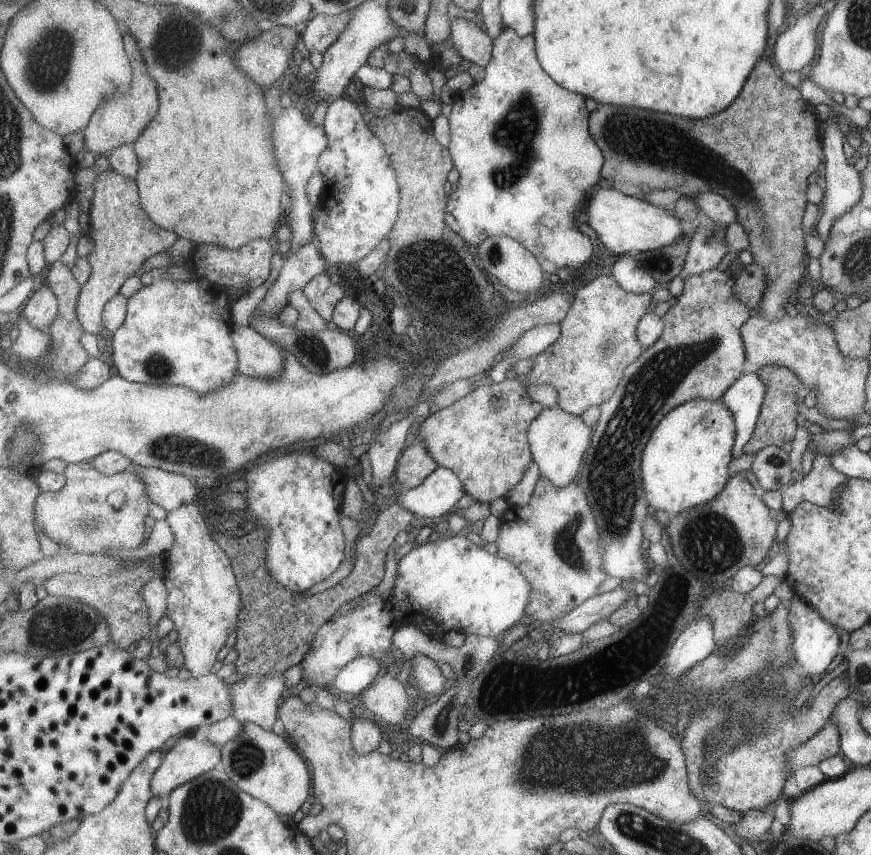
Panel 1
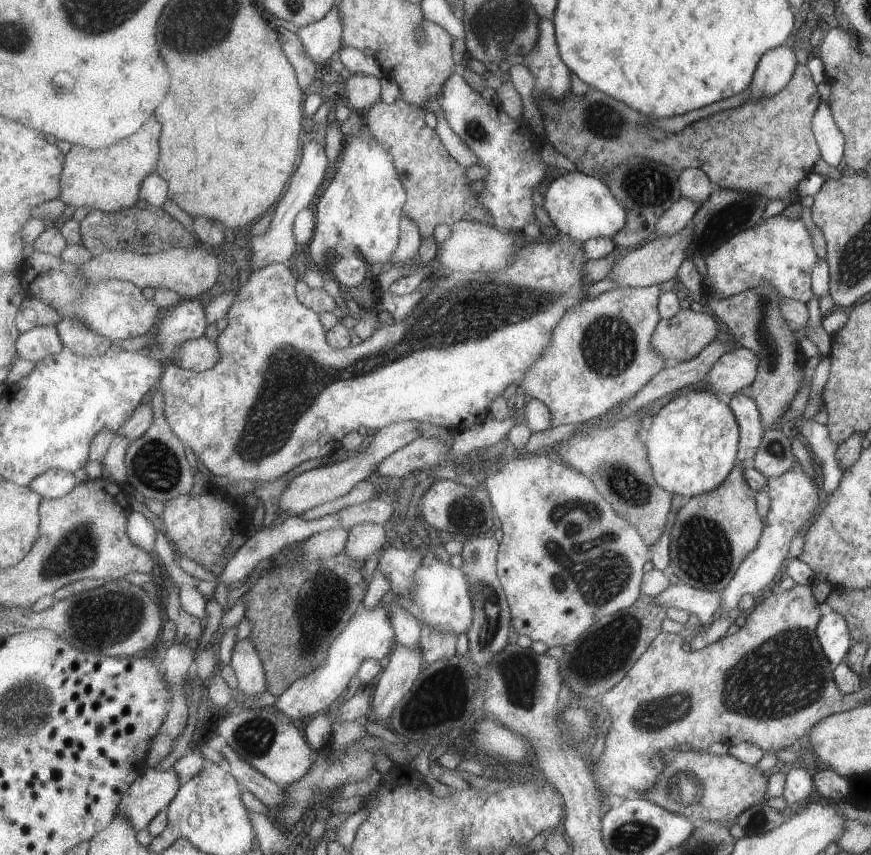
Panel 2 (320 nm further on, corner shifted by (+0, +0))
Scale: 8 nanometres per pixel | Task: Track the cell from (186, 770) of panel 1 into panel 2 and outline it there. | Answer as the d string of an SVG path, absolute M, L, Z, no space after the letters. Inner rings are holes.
M145 768L122 798L117 816L126 816L138 831L147 829L153 819L167 809L182 788L182 780L172 769Z

